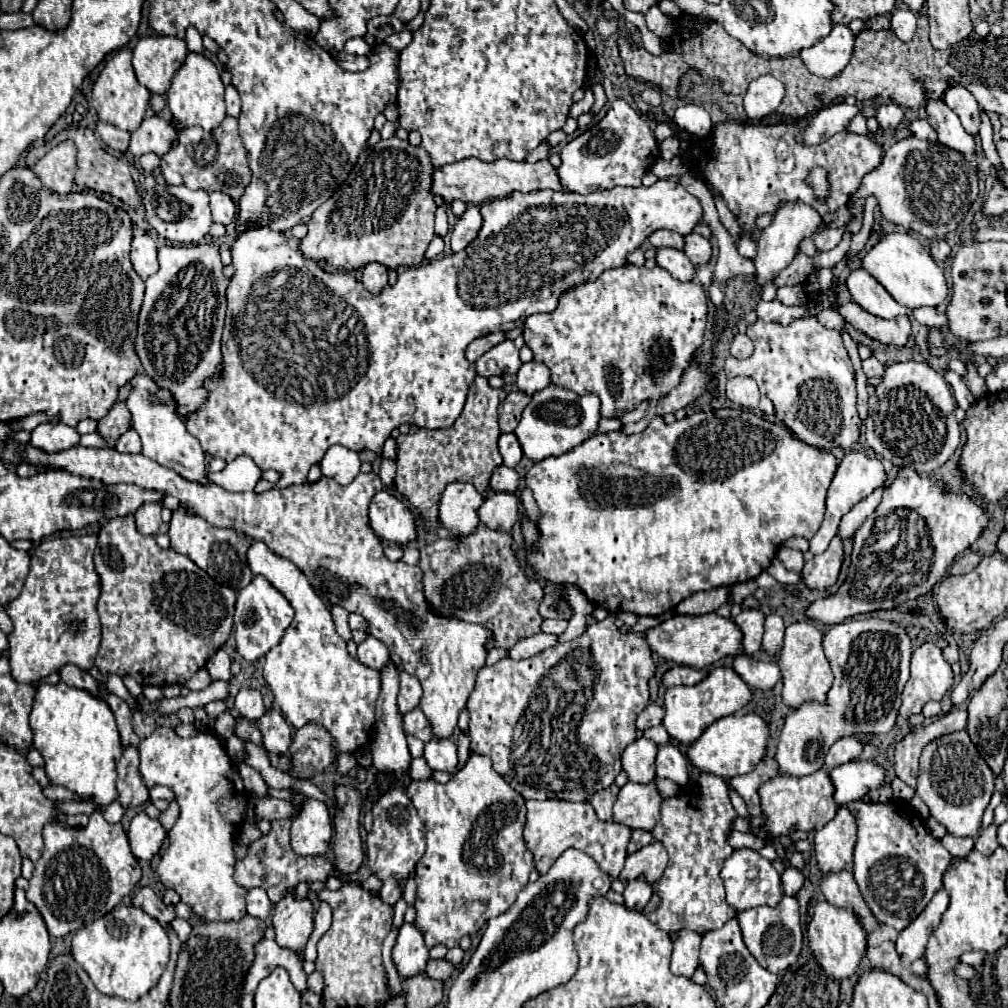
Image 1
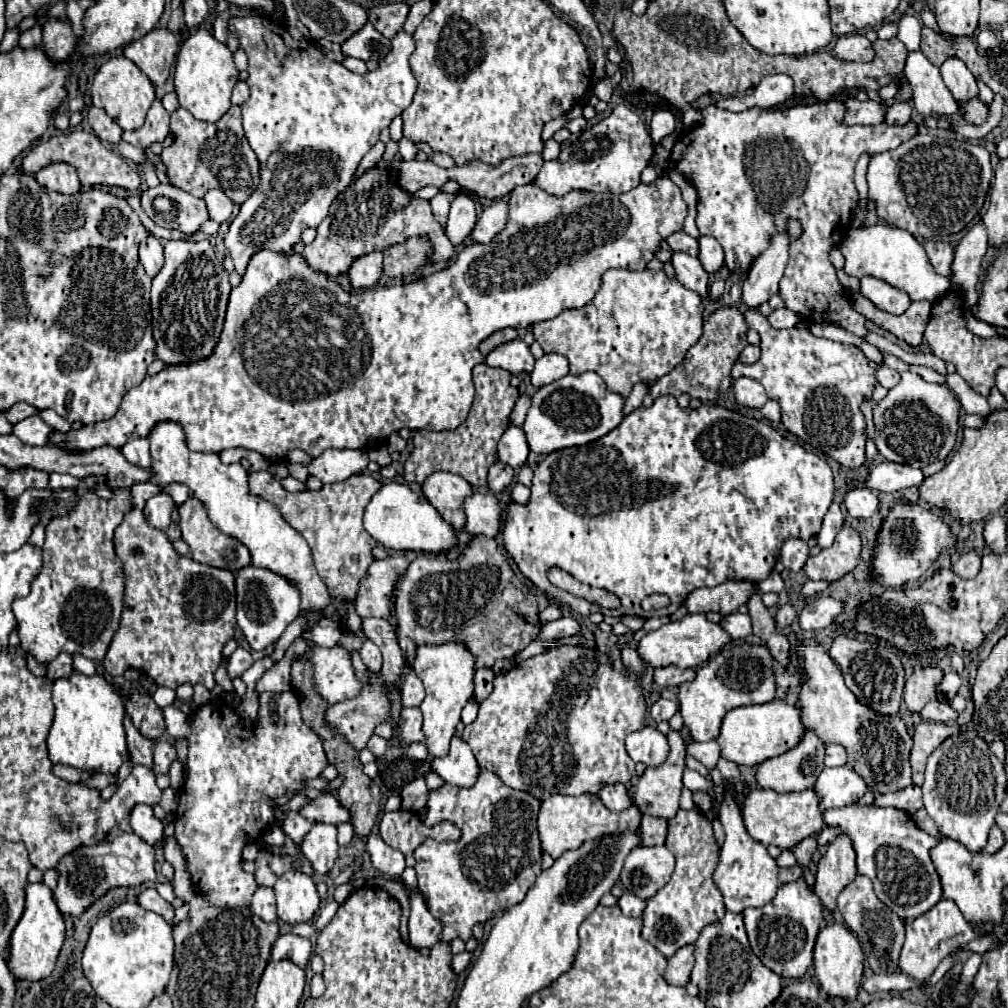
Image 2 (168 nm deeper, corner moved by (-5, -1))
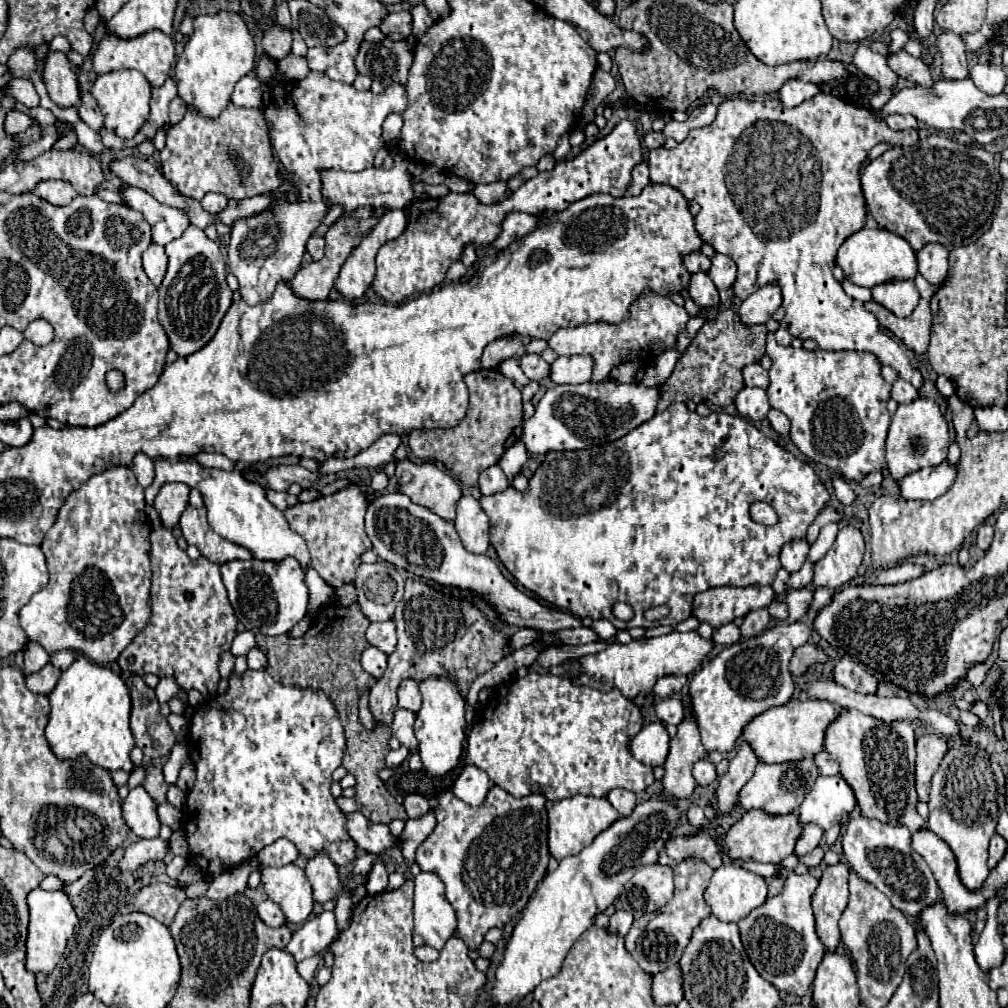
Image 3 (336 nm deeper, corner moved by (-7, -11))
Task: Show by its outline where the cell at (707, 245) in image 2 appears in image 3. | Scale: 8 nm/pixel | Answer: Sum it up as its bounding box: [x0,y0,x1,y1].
[707,252,737,288]

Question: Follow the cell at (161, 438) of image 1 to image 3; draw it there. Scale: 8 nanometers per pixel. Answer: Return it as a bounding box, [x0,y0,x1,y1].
[145,458,311,572]

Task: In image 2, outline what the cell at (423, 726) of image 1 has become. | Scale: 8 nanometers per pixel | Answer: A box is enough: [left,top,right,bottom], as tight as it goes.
[399,708,423,744]

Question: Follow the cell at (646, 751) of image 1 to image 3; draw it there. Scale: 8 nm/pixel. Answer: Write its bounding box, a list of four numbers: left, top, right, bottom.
[631,722,669,766]

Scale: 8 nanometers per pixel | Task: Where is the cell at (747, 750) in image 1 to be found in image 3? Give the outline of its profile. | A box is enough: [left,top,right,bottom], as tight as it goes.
[741,700,837,764]

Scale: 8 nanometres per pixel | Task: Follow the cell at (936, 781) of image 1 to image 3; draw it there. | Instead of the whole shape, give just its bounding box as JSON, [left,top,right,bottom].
[927,744,1005,890]

